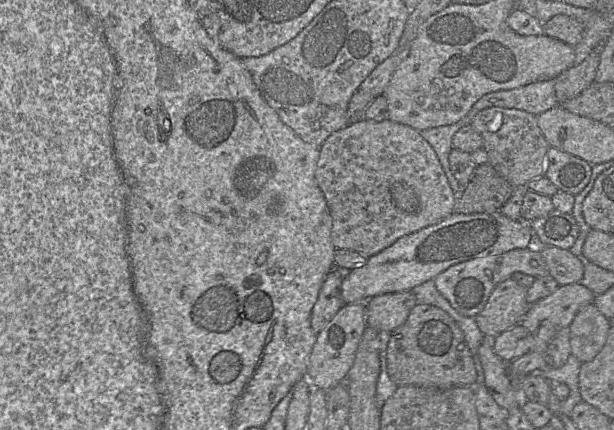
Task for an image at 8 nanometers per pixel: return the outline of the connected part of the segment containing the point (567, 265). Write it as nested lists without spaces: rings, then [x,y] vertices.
[[[540,246],[550,275],[558,284],[564,286],[580,283],[584,268],[581,261],[567,249],[554,246]]]

